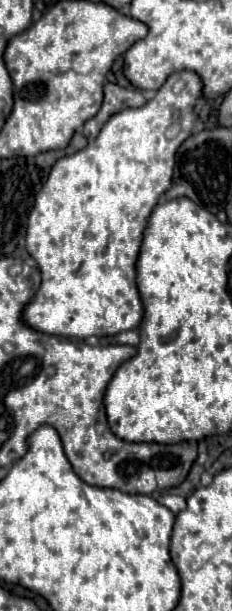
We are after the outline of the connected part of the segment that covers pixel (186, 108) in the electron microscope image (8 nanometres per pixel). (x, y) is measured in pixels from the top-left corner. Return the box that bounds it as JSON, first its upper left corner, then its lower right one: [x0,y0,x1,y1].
[22,71,202,339]

